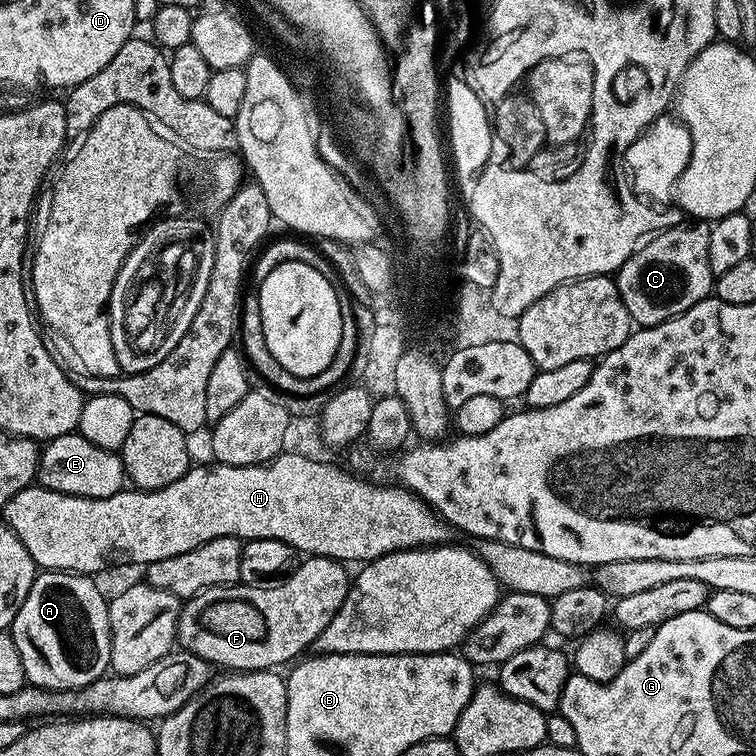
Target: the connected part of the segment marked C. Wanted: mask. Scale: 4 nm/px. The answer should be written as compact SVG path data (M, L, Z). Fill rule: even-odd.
M704 222L676 224L656 237L645 239L614 273L618 294L630 310L633 325L652 328L666 322L713 295L714 277L710 270L710 227Z

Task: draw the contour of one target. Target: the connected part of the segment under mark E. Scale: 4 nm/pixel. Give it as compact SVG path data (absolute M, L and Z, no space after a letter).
M79 431L70 434L62 434L58 438L47 441L40 450L40 470L38 473L39 487L58 490L62 494L74 494L86 498L110 498L110 494L118 494L125 491L126 477L124 463L120 460L119 451L94 446L86 437L81 436Z

